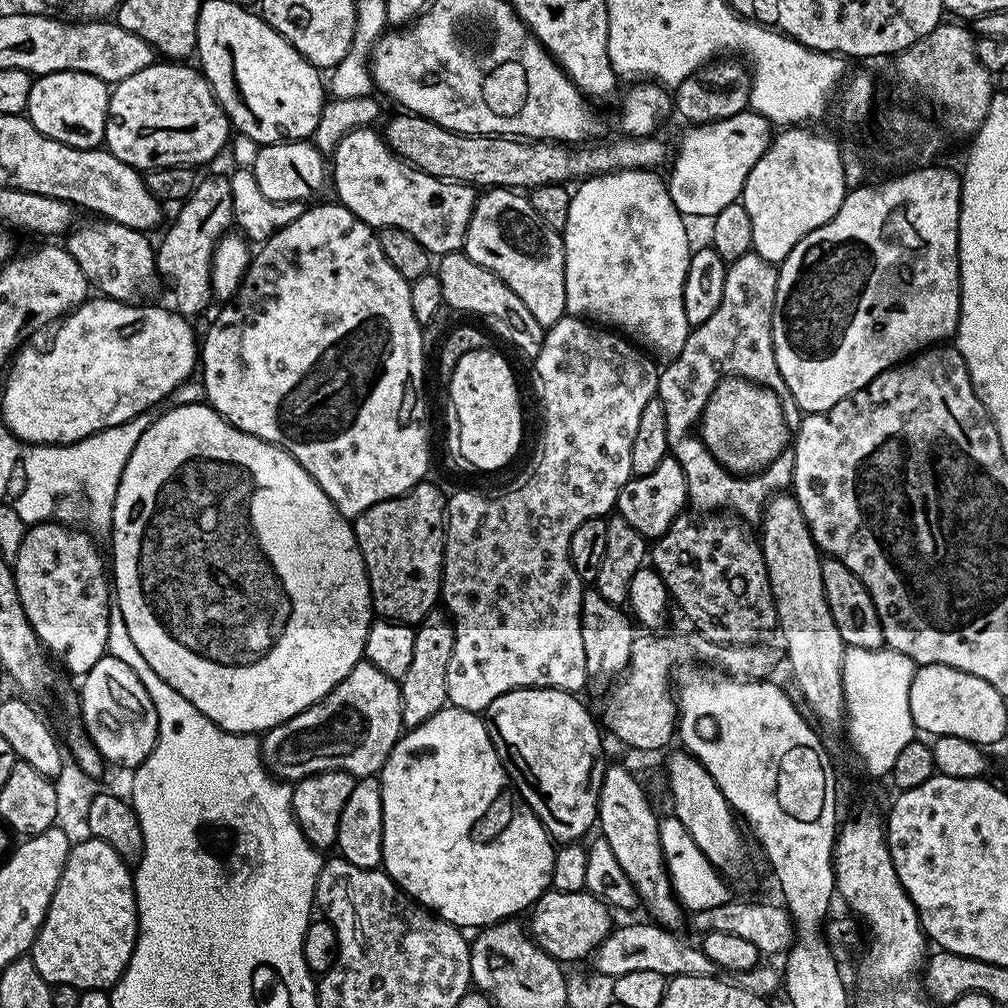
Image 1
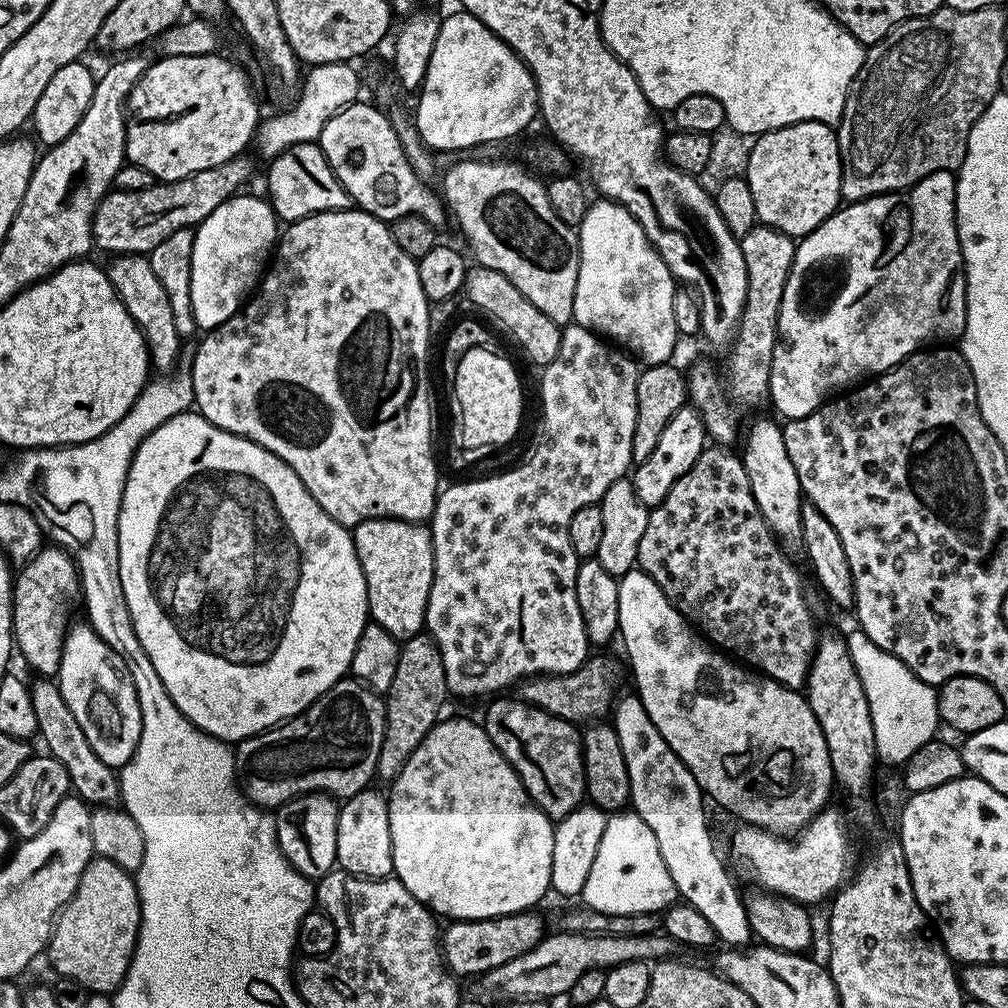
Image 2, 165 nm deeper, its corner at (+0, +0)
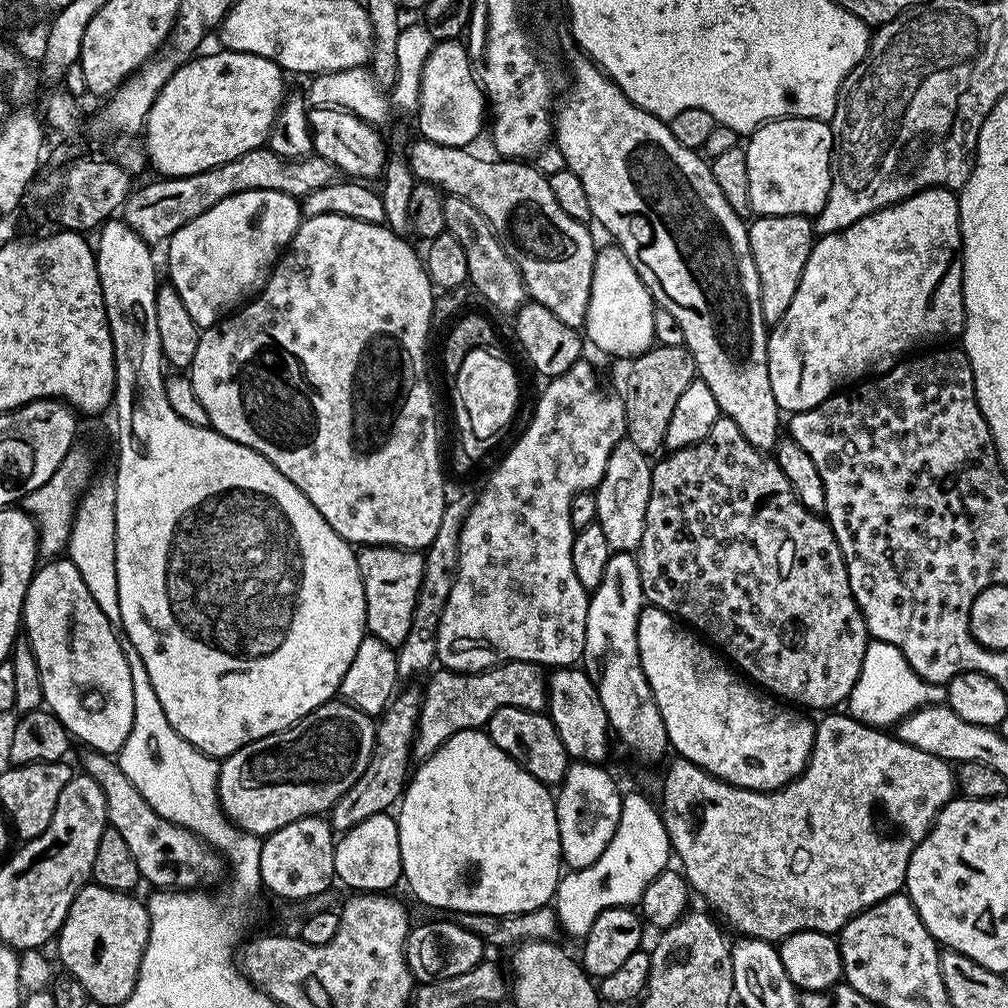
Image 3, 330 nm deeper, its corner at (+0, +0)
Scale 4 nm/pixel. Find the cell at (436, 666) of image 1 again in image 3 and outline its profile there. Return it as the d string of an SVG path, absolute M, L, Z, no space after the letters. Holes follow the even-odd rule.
M416 686L405 687L408 689L404 693L401 691L379 717L374 750L366 770L362 770L362 778L358 778L358 782L354 782L354 786L350 786L350 790L346 790L346 794L342 794L342 798L338 798L336 805L330 809L333 833L349 832L358 826L358 822L366 822L366 818L374 818L374 814L395 809L400 797L404 795L410 779L410 769L414 764L412 746L416 743L416 723L420 717L422 699L421 689L412 687Z

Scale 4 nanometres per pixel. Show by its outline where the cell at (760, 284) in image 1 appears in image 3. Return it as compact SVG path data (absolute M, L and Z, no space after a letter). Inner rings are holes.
M756 216L748 224L748 241L758 270L762 318L771 326L779 322L782 314L790 310L798 282L802 282L802 270L812 253L814 224L807 216Z

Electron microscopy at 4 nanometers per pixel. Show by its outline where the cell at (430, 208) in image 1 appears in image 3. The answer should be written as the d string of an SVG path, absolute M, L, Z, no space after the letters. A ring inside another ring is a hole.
M313 107L308 113L308 121L312 127L312 147L315 155L326 158L345 177L355 178L360 182L372 182L372 179L383 177L386 163L386 144L380 141L377 130L371 123L356 116L352 112L341 110L338 107Z

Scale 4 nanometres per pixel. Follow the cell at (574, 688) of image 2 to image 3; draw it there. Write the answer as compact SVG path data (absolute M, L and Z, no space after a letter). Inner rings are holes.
M507 660L484 672L433 671L432 681L422 692L420 717L416 723L413 757L434 754L442 742L462 730L483 729L488 719L500 708L525 708L528 712L544 712L548 707L548 676L539 664L525 660Z

